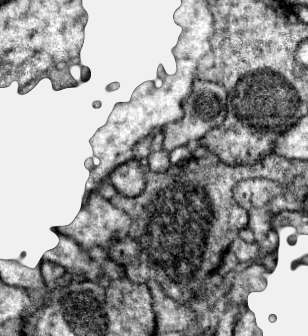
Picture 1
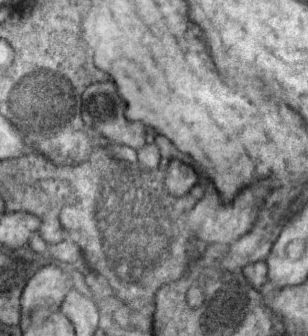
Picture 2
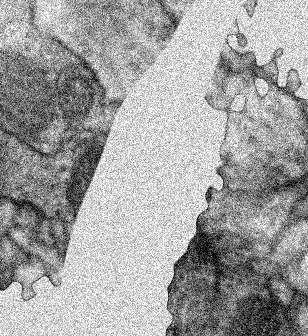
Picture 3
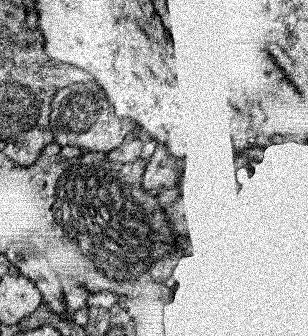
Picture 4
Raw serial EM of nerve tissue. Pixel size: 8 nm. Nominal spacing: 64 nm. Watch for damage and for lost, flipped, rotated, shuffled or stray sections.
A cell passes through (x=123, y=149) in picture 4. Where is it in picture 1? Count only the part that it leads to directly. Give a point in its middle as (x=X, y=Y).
(x=158, y=162)

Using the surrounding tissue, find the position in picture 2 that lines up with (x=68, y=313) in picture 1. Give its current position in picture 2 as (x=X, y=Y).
(x=239, y=313)

